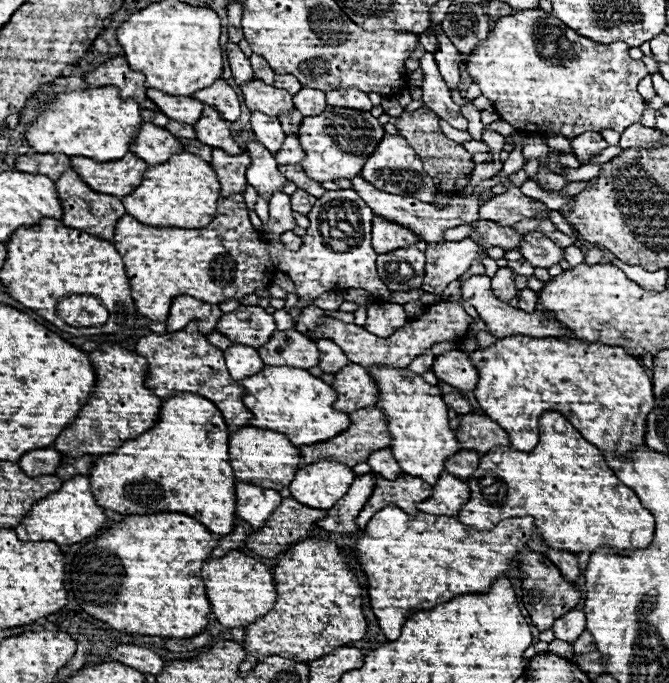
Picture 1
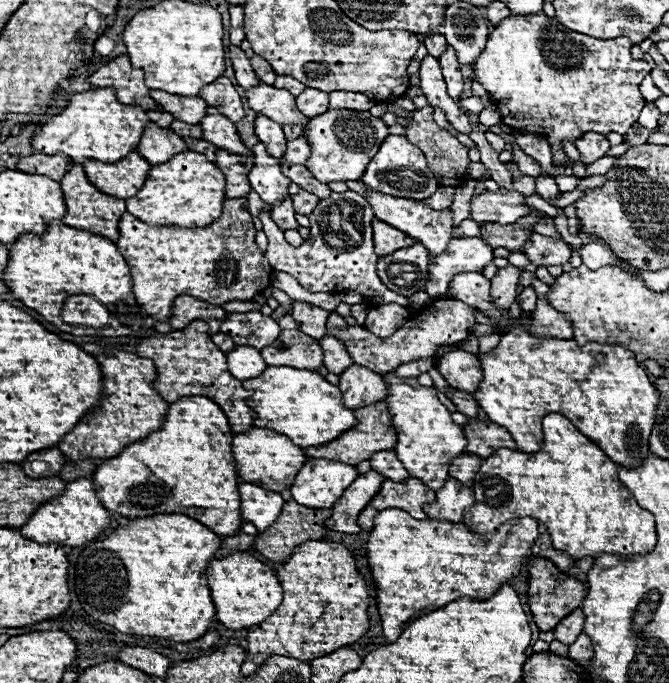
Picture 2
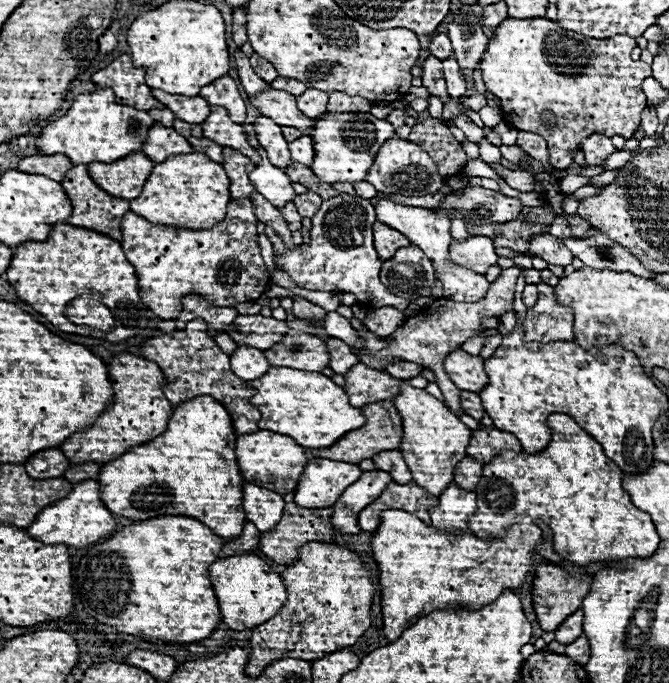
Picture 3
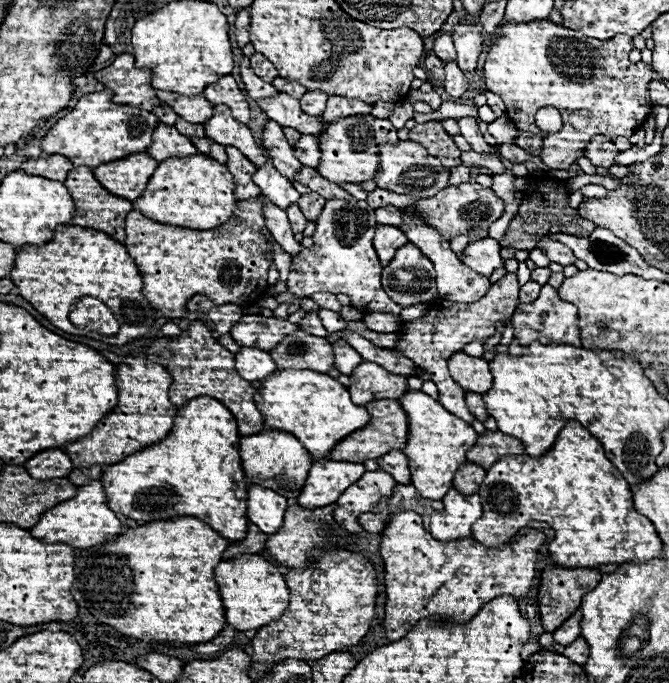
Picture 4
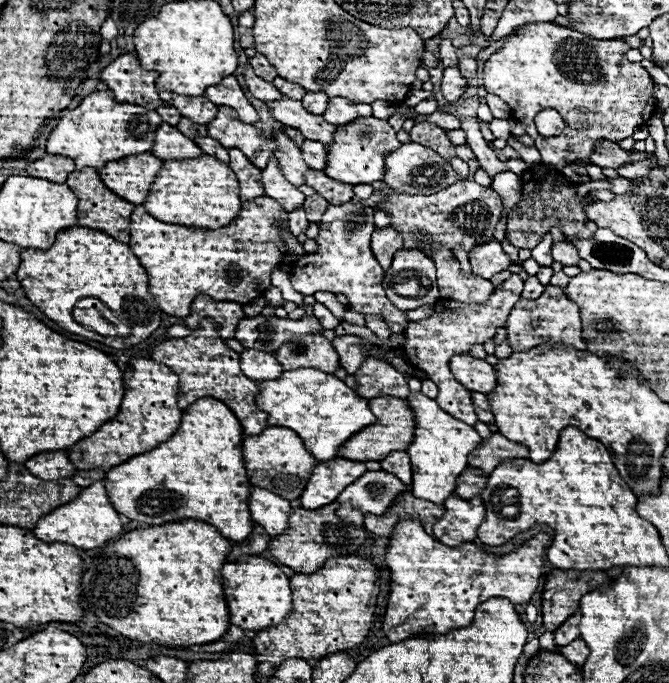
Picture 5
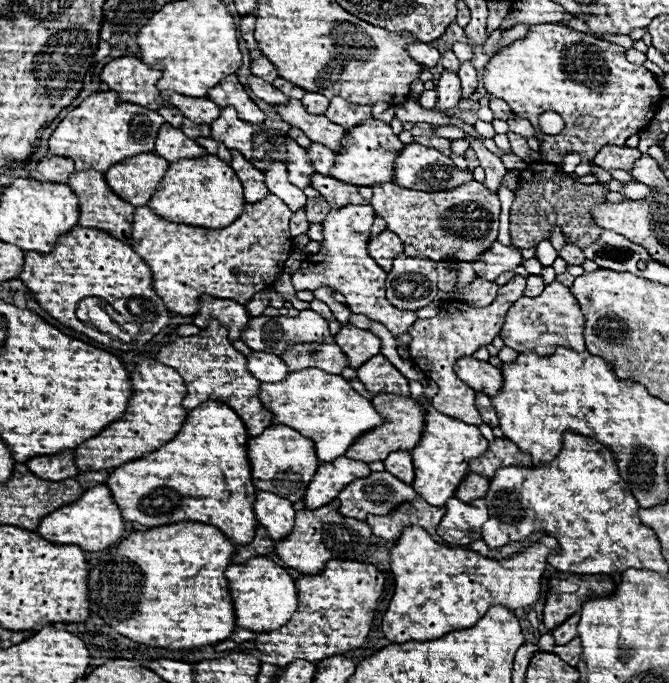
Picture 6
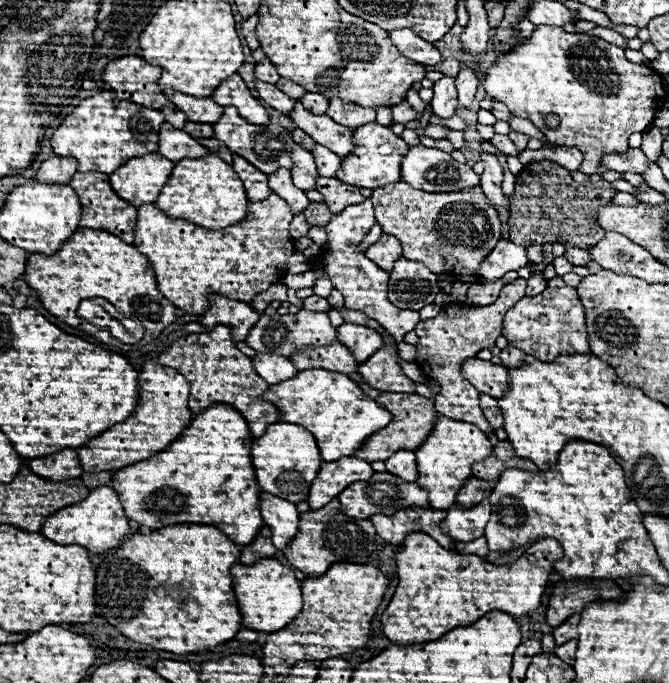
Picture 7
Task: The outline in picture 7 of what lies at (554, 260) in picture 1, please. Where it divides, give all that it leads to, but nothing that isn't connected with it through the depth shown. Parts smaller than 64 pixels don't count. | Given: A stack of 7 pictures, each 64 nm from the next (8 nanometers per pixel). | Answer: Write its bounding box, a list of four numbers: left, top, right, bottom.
[564,248,590,266]

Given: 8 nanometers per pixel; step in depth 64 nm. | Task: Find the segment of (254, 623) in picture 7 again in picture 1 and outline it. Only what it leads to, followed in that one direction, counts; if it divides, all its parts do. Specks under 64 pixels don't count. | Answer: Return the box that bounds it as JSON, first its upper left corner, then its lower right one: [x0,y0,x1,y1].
[202,552,276,628]

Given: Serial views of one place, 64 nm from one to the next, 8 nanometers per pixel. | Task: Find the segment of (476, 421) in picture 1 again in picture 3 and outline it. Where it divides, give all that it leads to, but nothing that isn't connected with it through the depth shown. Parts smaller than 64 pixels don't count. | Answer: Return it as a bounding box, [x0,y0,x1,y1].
[466,426,522,464]

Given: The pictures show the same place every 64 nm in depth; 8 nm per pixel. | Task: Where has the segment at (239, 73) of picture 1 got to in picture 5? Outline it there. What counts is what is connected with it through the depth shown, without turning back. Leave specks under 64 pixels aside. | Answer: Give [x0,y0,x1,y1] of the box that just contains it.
[244,66,282,102]

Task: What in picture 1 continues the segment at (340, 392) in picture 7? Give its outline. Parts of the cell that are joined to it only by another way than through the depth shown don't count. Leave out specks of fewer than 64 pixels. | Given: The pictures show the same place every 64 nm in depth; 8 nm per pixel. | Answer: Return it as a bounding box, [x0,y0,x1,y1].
[240,366,350,446]

